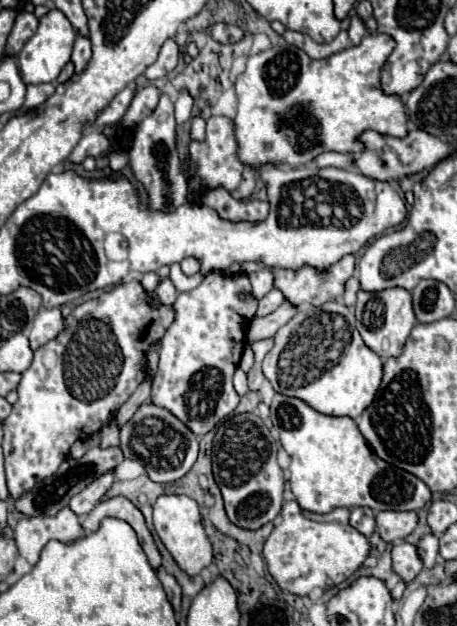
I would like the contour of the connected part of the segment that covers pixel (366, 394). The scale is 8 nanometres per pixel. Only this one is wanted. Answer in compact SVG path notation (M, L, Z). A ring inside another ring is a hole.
M330 300L320 308L312 304L302 304L300 308L302 310L274 334L274 346L262 362L264 376L270 380L272 388L278 394L300 398L320 414L350 416L350 418L360 416L372 404L372 398L376 396L376 390L380 386L382 378L380 356L364 344L364 340L356 330L354 314L342 302Z

